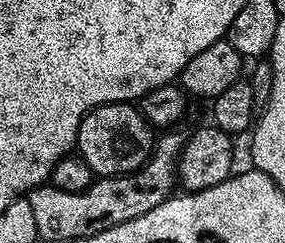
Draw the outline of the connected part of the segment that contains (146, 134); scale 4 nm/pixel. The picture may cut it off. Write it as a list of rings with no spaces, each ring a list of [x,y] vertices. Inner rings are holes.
[[[113,101],[84,115],[78,128],[76,153],[98,177],[122,177],[125,173],[135,173],[150,158],[155,144],[155,130],[142,118],[141,108]]]

